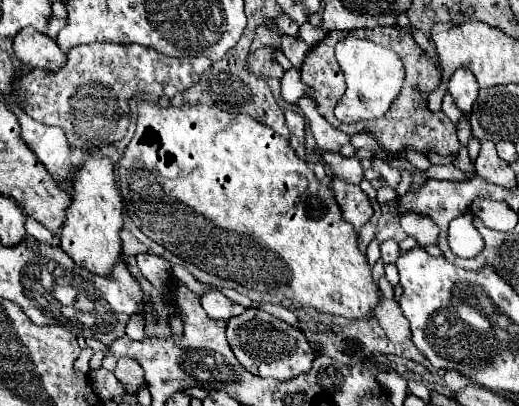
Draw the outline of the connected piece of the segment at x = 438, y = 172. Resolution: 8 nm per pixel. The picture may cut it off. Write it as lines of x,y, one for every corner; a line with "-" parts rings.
432,165
426,175
430,179
450,179
450,181
464,181
464,179
472,179
472,175
464,175
462,171
458,171
454,165

